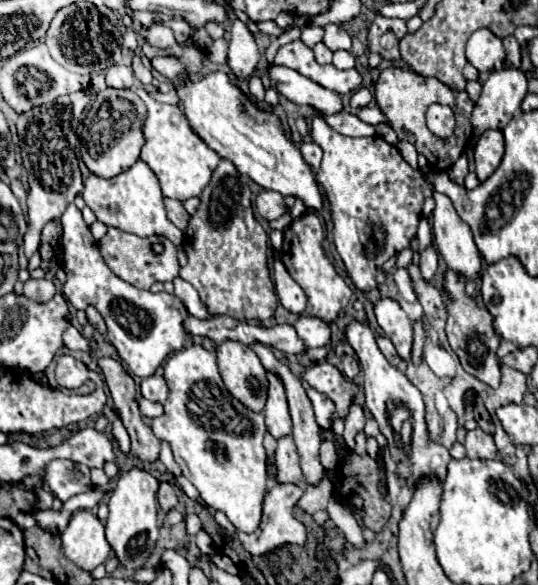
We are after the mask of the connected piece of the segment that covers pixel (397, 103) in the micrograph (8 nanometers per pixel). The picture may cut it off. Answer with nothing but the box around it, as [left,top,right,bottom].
[374,66,474,170]

